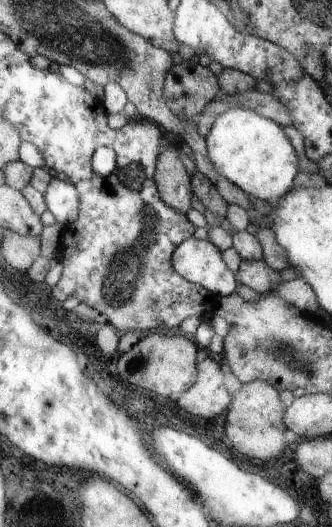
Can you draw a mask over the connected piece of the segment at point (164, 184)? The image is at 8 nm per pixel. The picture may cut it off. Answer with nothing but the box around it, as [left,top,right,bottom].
[154,143,194,214]

